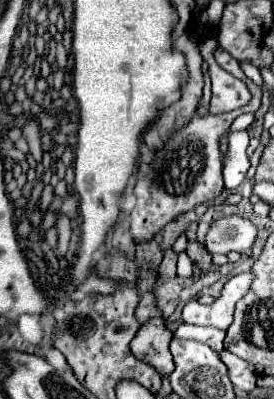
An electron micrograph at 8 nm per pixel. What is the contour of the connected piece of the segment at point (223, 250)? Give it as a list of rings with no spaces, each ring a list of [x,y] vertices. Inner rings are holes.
[[[239,214],[223,216],[215,220],[205,236],[205,248],[209,254],[251,254],[257,240],[257,226]]]

